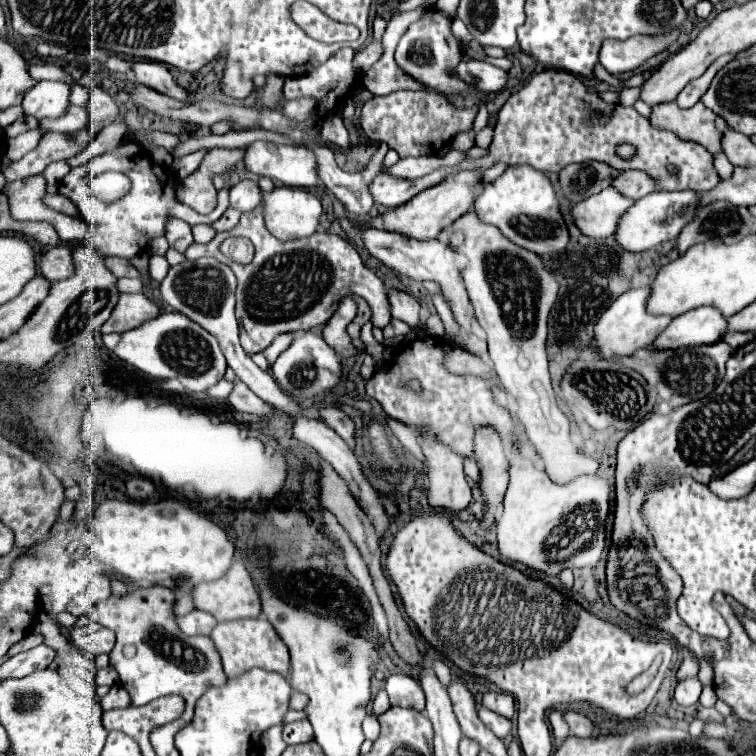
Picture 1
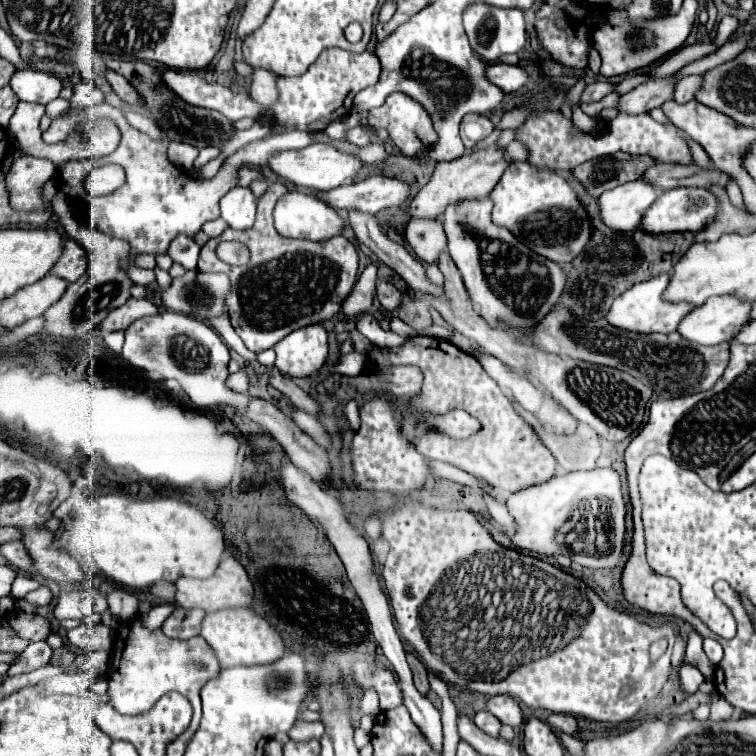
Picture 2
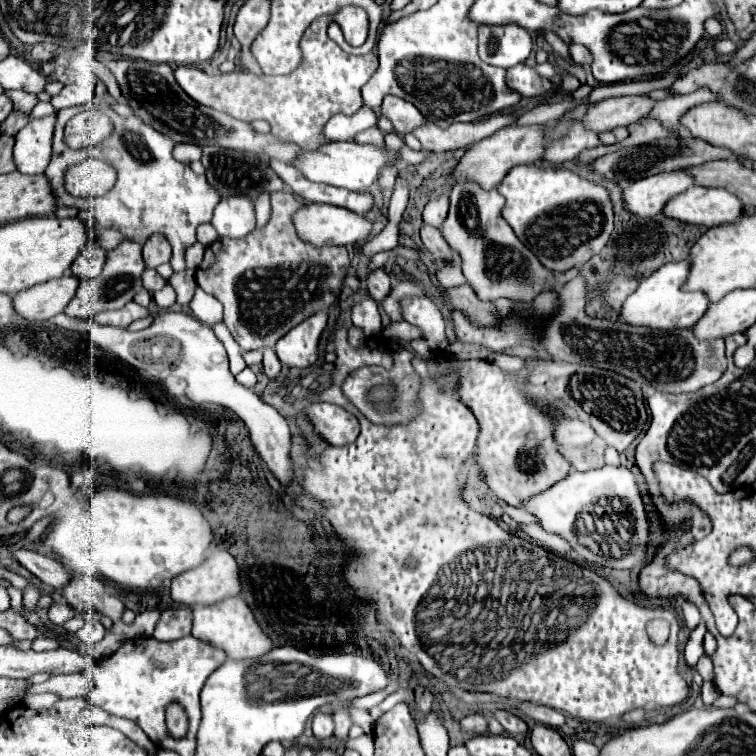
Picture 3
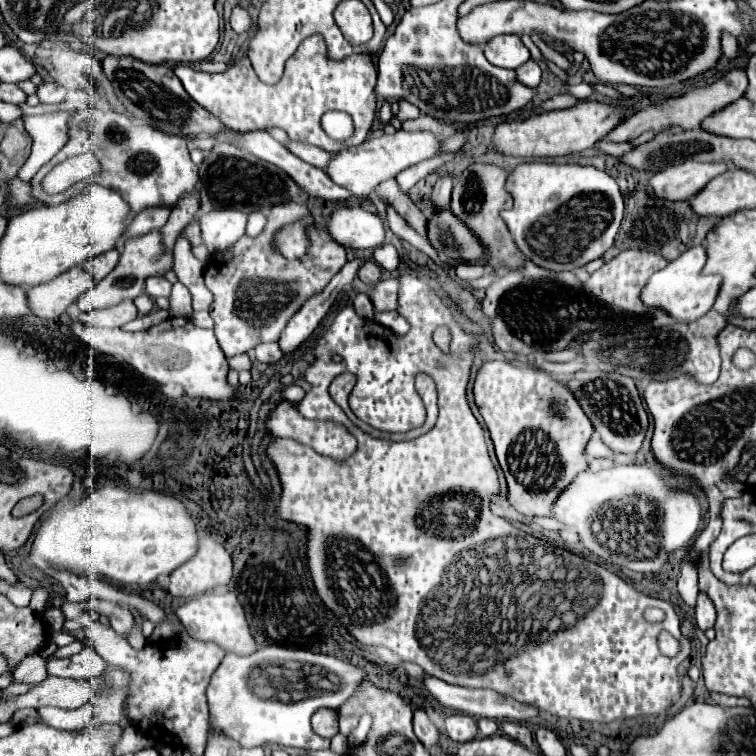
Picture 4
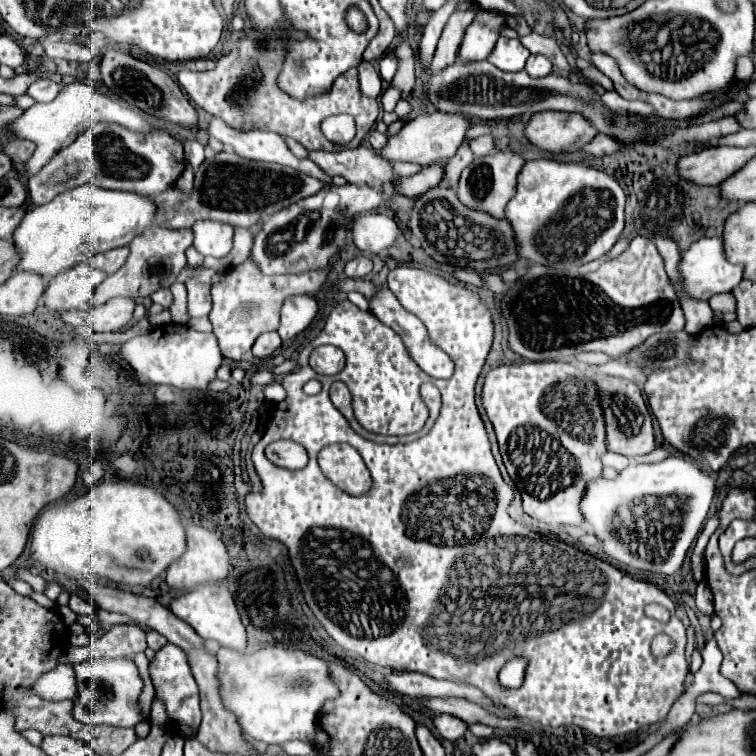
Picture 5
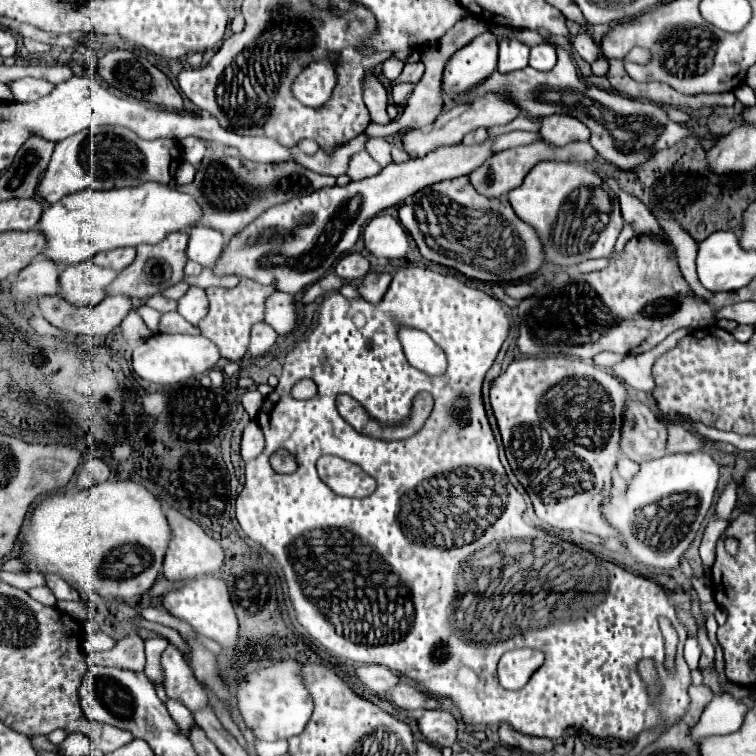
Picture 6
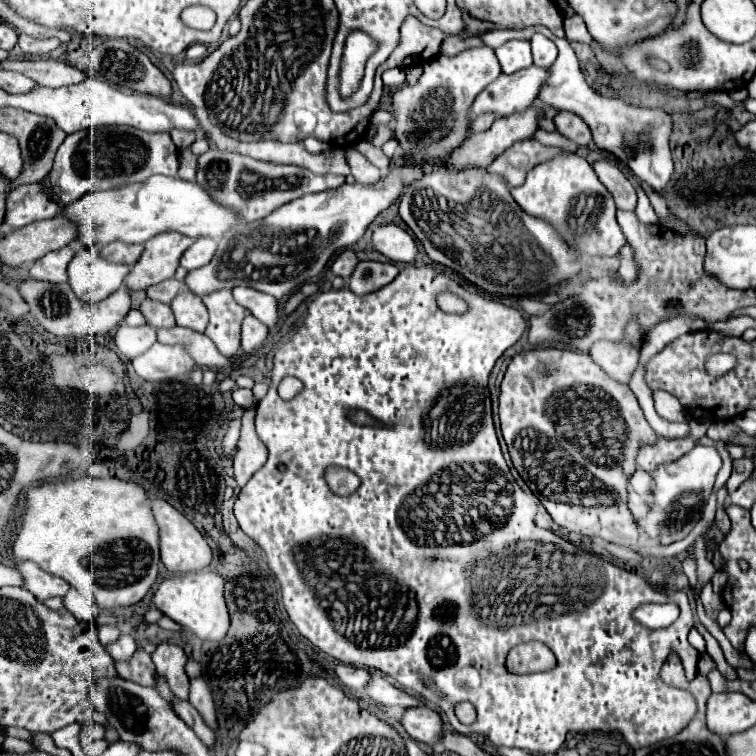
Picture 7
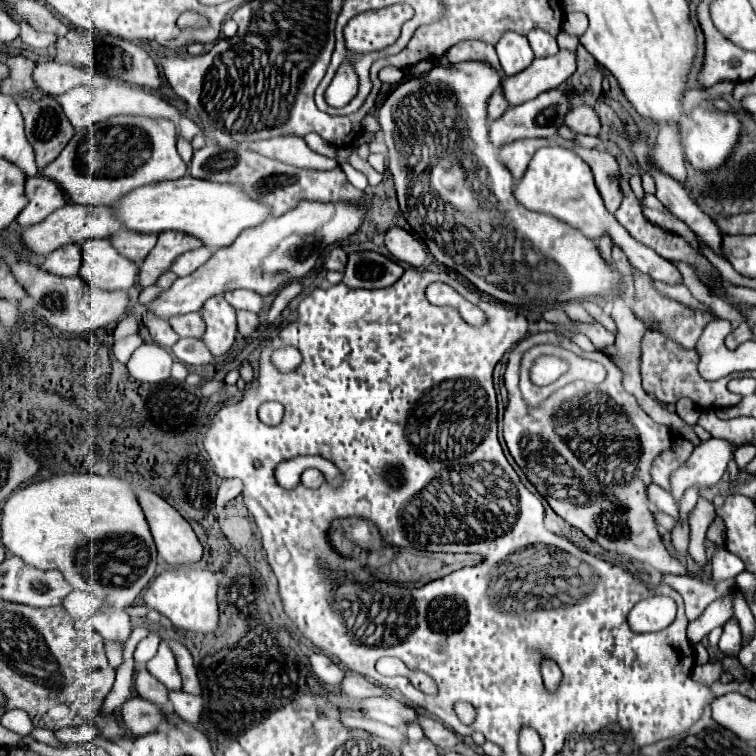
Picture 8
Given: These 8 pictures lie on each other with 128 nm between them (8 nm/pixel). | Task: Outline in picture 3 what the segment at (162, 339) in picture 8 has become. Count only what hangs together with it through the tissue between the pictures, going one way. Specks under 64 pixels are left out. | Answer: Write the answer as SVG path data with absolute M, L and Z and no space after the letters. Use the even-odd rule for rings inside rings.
M148 268L148 270L142 272L142 286L144 286L148 292L156 292L156 290L160 290L160 288L164 286L164 278L162 278L156 270Z

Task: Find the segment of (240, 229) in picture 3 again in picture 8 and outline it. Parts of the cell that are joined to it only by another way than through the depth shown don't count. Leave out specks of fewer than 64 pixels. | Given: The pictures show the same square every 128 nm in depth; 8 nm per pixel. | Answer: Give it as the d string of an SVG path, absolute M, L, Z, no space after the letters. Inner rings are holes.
M200 246L196 250L190 250L190 252L184 252L182 256L178 256L170 270L178 276L188 276L196 268L200 268L210 256L212 256L212 248L210 246Z

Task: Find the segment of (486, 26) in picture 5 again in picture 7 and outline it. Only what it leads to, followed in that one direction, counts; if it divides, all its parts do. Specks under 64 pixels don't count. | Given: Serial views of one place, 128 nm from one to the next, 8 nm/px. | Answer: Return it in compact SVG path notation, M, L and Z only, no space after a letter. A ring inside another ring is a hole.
M490 46L468 48L468 50L462 50L460 54L456 54L452 58L438 54L432 60L424 62L424 74L420 76L416 88L404 86L392 98L392 114L396 118L396 138L402 144L404 152L410 156L416 156L416 164L420 164L422 160L442 162L444 156L448 156L446 152L452 152L452 148L456 148L456 144L462 144L462 140L468 136L470 106L472 106L474 98L492 80L496 80L496 76L500 76L500 64L498 64L498 58Z

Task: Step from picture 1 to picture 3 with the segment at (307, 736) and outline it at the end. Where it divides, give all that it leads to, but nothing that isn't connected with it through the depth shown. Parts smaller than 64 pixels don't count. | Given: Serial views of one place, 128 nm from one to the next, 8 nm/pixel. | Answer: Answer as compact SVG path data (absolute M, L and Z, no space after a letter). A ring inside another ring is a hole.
M316 714L312 718L312 732L316 738L330 738L334 734L334 722L330 714Z

